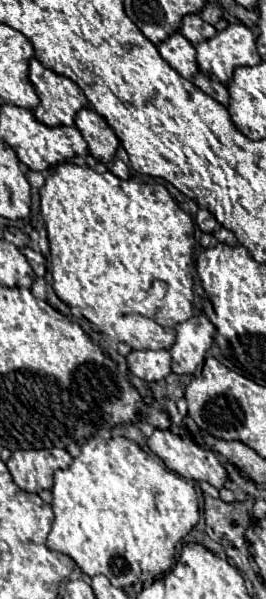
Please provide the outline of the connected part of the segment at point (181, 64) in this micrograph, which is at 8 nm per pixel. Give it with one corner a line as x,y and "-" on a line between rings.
180,32
170,36
170,40
162,42
158,46
160,56
186,80
194,80
198,76
198,64
196,64
196,48
192,42
188,42

